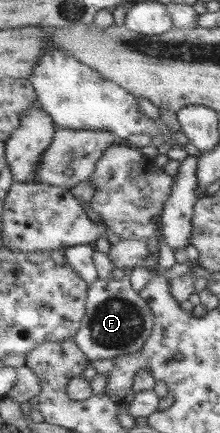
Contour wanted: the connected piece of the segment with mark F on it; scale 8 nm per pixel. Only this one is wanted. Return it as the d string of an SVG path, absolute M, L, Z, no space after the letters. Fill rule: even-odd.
M128 277L118 280L112 278L108 282L98 279L91 283L87 307L88 311L74 340L89 361L141 352L154 330L155 314L139 292L131 287Z

